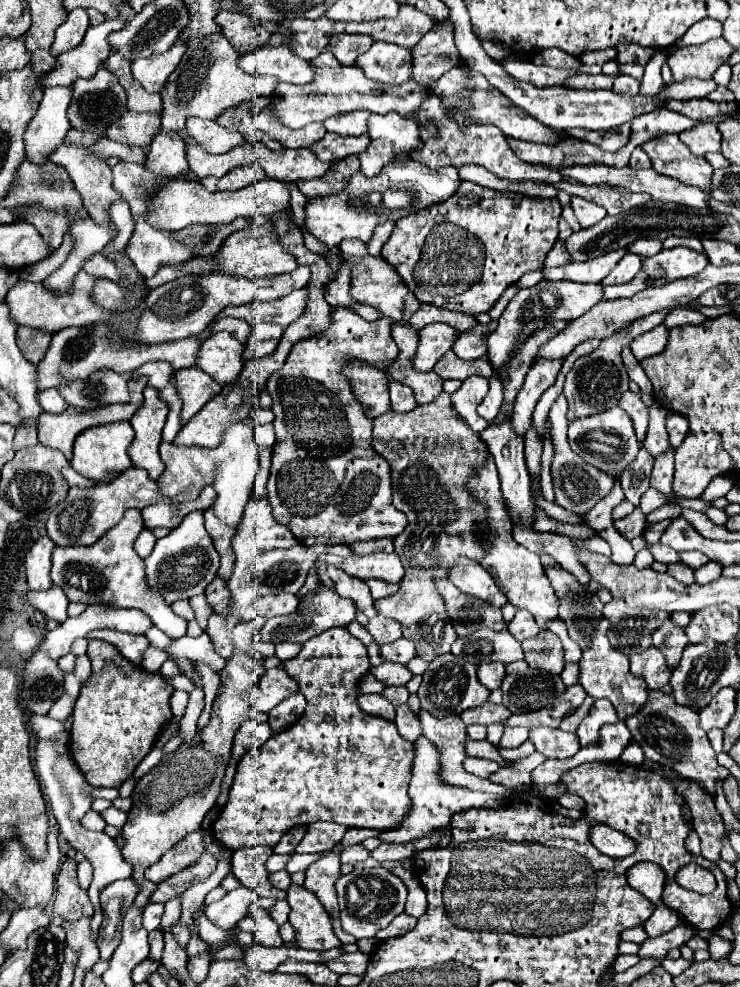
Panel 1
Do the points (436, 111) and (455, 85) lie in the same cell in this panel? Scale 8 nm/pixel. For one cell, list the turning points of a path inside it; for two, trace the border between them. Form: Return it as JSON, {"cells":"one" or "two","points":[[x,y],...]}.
{"cells":"two","points":[[430,92],[439,96],[446,106],[451,107],[454,118],[459,122],[460,128],[473,123],[481,125],[491,124],[498,127],[508,138]]}

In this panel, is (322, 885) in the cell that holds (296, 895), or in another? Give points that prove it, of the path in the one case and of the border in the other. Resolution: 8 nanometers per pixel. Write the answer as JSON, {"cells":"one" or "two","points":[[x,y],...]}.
{"cells":"two","points":[[303,886],[306,890],[314,893],[314,896],[317,896],[317,899],[321,902],[322,908],[326,909],[332,921],[333,931],[342,944]]}

